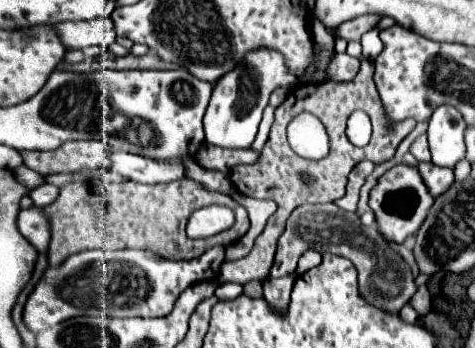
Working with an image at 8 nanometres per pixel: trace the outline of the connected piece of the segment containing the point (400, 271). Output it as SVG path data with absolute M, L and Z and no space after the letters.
M361 160L357 164L357 168L353 168L353 172L349 174L349 184L347 184L345 196L335 202L339 208L335 204L313 204L313 206L309 204L309 206L299 206L293 210L293 214L287 220L285 232L279 238L271 276L281 278L281 276L297 274L295 272L297 260L311 246L319 252L329 250L333 254L341 254L341 256L349 258L355 264L355 268L359 272L359 292L365 300L369 300L371 306L375 306L387 314L395 314L403 308L403 304L409 302L409 298L415 294L417 288L415 288L413 274L411 274L409 266L405 264L405 260L381 238L381 234L377 232L375 226L369 226L369 228L363 226L359 216L353 214L357 208L361 184L365 182L365 176L371 174L371 170L373 170L373 164L369 160Z

